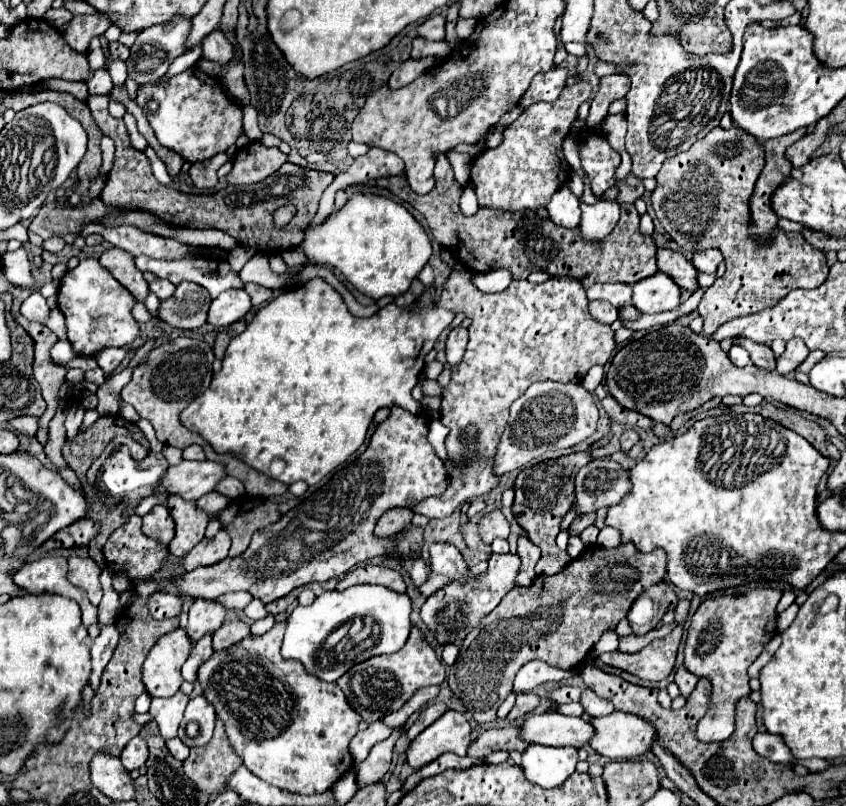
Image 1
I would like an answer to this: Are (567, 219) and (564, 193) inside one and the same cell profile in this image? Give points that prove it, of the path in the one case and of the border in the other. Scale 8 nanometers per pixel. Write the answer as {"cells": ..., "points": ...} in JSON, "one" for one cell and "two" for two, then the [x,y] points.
{"cells":"one","points":[[568,206]]}

